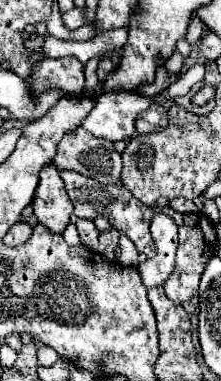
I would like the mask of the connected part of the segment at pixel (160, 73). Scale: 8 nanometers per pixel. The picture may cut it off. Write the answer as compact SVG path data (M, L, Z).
M161 67L161 69L157 69L157 77L155 77L155 81L151 83L151 85L143 85L141 87L141 91L145 93L145 95L157 95L157 93L161 93L163 89L167 89L171 83L175 83L177 81L177 75L171 75L171 73L167 73L165 71L165 67Z

